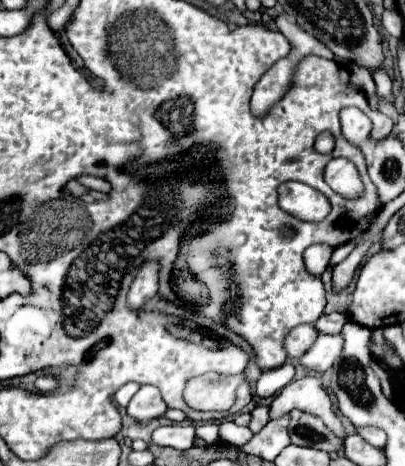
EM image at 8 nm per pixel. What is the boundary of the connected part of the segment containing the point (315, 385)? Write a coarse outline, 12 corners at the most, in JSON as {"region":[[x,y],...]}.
{"region":[[310,374],[284,386],[270,418],[294,408],[320,416],[331,432],[346,436],[332,410],[328,388]]}

